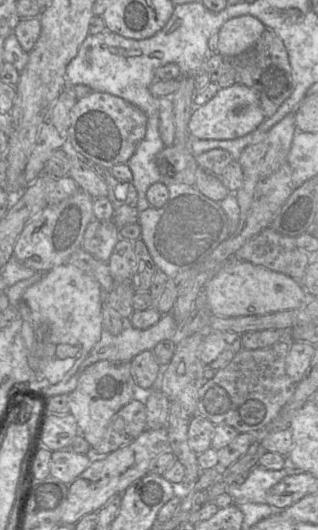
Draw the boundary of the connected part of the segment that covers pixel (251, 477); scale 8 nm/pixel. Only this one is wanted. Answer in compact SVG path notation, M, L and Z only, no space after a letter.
M287 464L284 468L278 471L268 470L257 465L250 470L248 477L243 484L230 485L226 488L226 493L228 493L236 503L266 504L268 491L284 477L294 474L297 474L297 469L290 464Z

